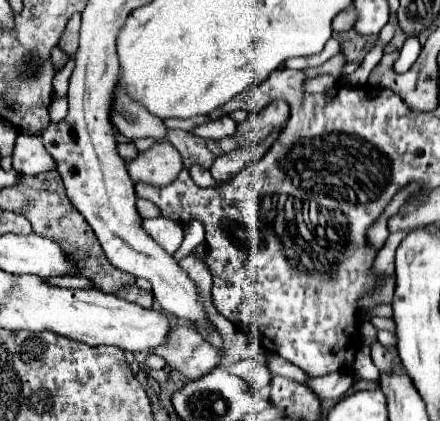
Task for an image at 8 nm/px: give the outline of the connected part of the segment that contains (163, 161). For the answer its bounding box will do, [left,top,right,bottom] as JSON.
[127,141,183,187]

